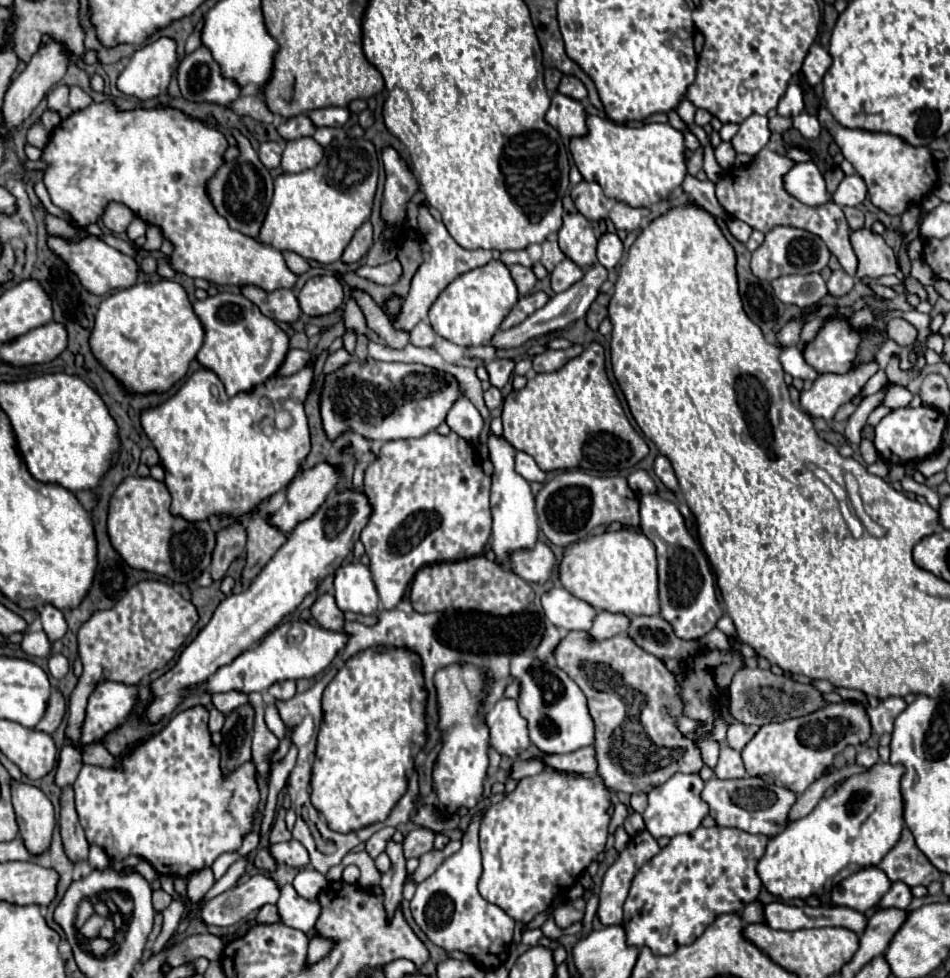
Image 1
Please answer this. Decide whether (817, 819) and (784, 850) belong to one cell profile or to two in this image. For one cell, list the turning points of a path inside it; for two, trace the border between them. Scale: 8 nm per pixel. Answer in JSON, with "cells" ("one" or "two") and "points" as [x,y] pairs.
{"cells":"one","points":[[800,839]]}

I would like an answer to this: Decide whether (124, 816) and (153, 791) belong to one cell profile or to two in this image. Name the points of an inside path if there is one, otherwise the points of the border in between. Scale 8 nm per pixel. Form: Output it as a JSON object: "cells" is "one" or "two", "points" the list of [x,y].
{"cells":"one","points":[[134,798]]}

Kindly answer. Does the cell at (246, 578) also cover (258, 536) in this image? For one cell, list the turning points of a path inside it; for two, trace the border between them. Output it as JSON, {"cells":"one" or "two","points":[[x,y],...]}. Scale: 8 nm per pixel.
{"cells":"one","points":[[264,557]]}

